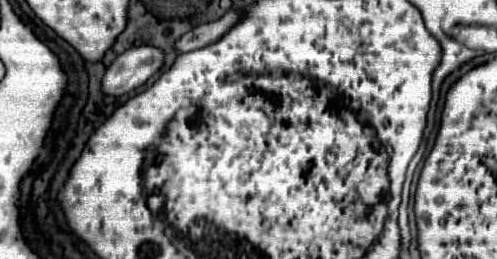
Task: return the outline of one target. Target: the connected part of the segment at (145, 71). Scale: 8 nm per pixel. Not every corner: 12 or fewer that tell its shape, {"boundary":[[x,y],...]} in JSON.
{"boundary":[[157,46],[125,50],[107,68],[103,92],[123,96],[163,68]]}

